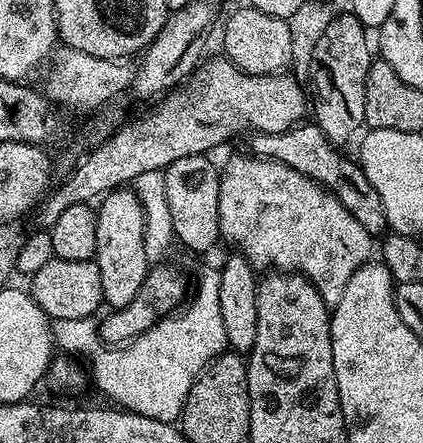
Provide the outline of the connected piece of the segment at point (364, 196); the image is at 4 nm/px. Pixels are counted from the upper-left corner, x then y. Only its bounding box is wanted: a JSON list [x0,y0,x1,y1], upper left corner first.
[251,121,386,237]

